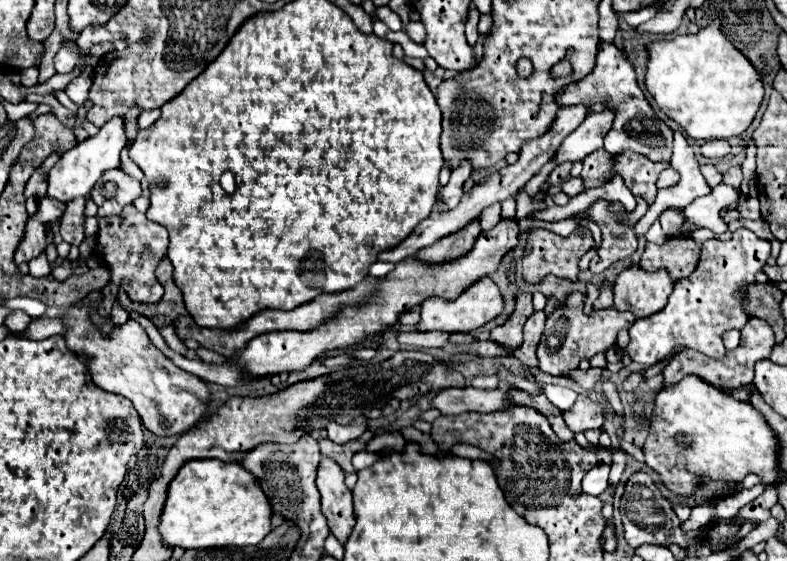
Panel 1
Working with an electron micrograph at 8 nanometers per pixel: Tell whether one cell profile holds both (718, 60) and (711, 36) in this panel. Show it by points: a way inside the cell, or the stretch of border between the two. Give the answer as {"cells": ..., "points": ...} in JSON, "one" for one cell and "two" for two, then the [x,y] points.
{"cells":"one","points":[[719,47]]}

